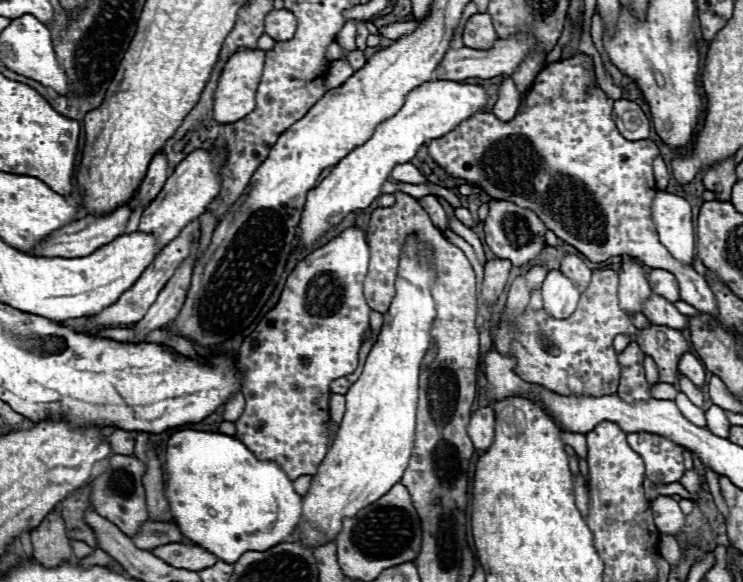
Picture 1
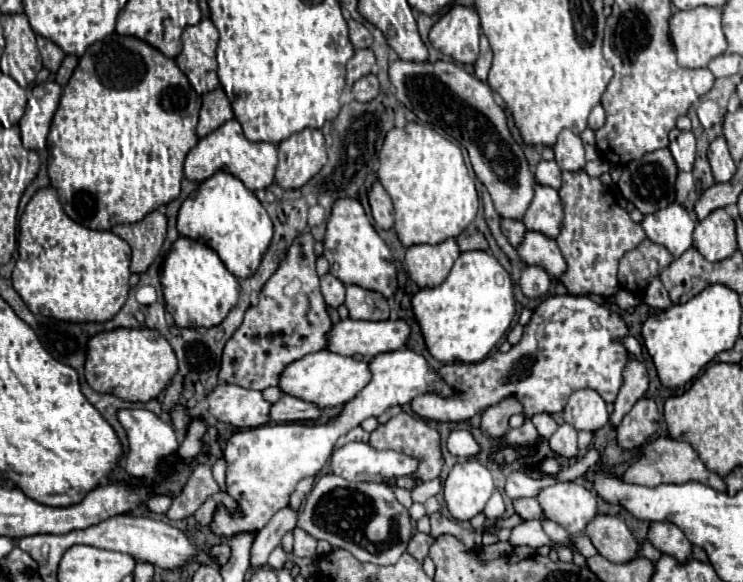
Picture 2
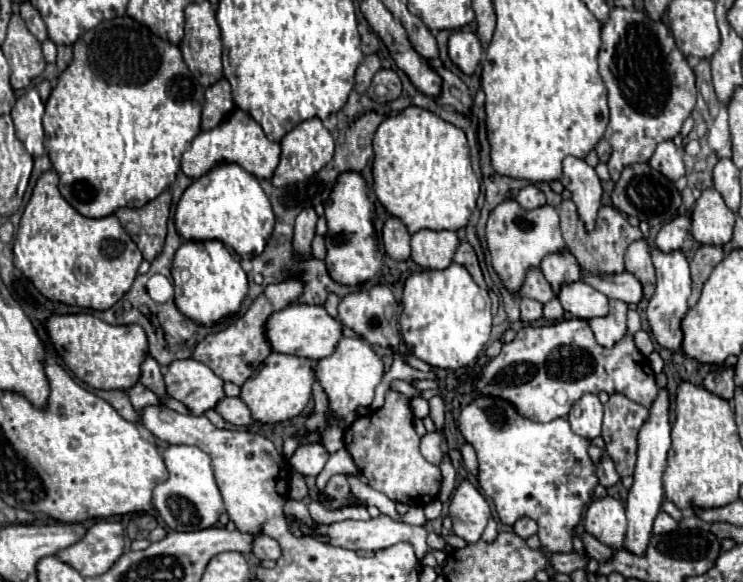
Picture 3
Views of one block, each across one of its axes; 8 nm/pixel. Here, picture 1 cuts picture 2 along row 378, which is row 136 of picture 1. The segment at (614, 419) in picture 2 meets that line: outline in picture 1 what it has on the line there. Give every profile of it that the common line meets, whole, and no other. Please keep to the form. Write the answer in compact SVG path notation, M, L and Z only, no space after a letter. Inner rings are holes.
M616 100L612 118L626 140L646 140L650 132L650 120L642 108L630 100Z

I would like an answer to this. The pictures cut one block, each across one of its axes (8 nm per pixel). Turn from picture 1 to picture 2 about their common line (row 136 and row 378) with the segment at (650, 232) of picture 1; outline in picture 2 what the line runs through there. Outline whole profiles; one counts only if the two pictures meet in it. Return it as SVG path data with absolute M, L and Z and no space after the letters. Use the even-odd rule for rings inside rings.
M572 294L550 296L534 308L530 322L524 326L522 340L510 352L494 352L474 364L444 364L438 368L438 376L452 386L452 396L420 394L412 400L412 410L426 420L462 422L506 398L516 398L524 414L532 418L542 412L560 412L568 396L580 388L598 390L604 402L614 402L622 386L622 372L630 362L628 350L620 342L624 336L628 336L624 318L596 300ZM526 358L532 360L522 368Z

